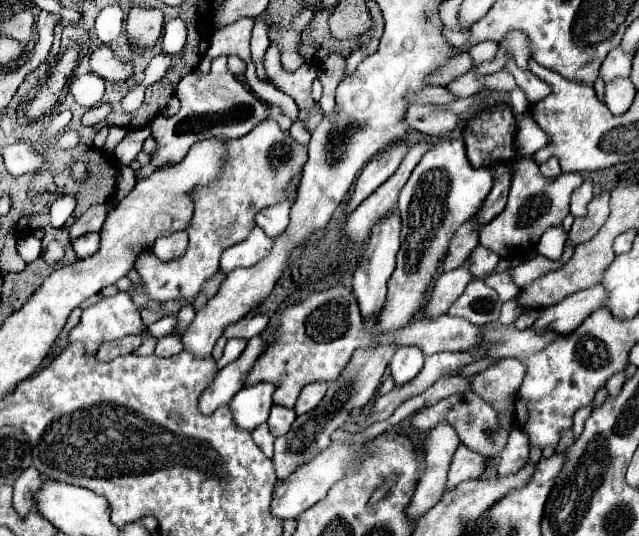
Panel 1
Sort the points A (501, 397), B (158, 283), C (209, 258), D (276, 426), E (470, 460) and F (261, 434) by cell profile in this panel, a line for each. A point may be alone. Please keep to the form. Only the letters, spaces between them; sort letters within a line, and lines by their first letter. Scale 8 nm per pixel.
A
B C
D
E
F

